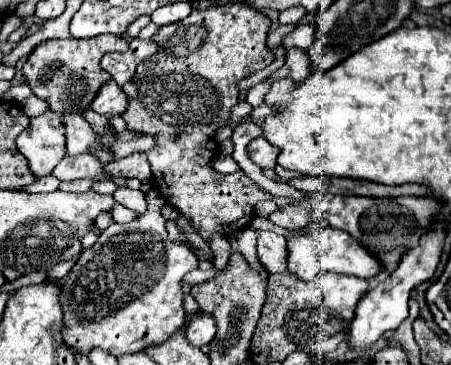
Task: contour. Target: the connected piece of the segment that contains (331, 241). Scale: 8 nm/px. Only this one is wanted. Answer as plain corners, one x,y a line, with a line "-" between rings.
325,227
309,235
295,235
287,239
287,247
289,247
287,271
295,273
303,281
311,281
321,271
333,271
333,273
343,273
343,275
355,275
361,279
371,279
383,269
377,257
373,257
355,237
333,227

